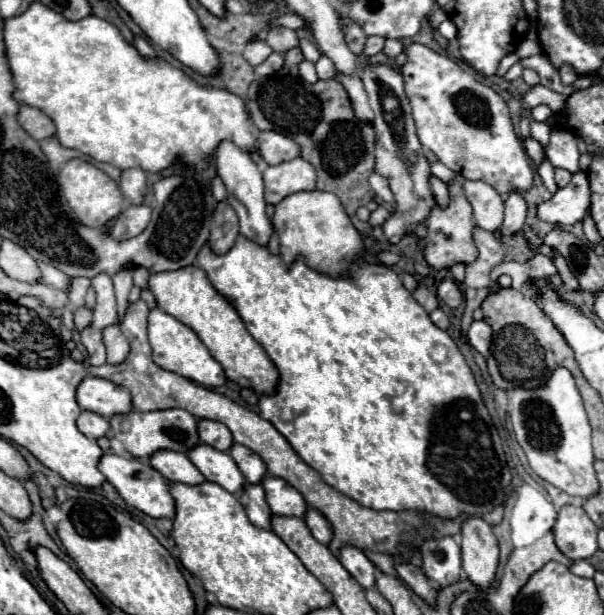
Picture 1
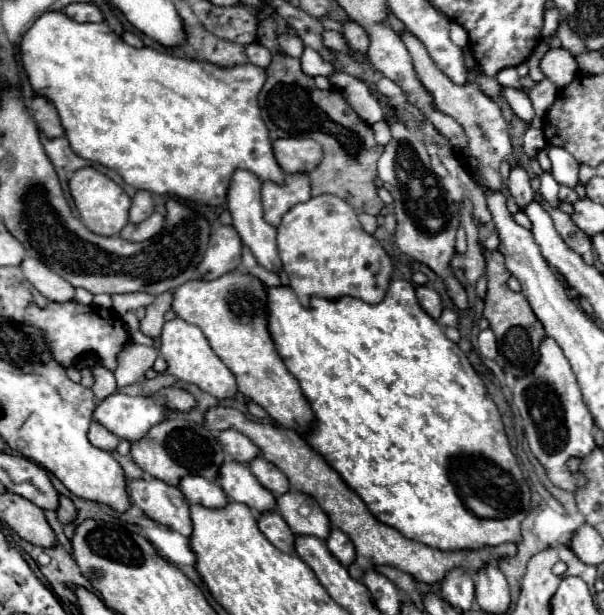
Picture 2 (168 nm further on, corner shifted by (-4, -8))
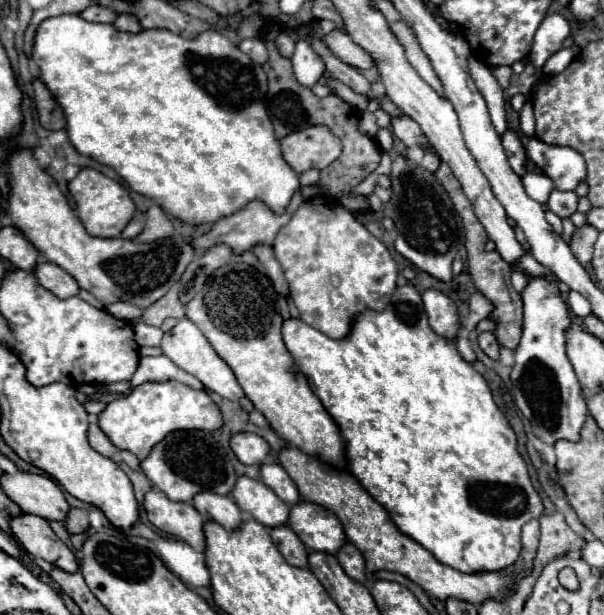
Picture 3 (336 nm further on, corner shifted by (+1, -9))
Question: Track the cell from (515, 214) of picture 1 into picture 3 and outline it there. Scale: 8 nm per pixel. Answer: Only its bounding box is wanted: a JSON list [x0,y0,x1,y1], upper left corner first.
[502,129,528,177]

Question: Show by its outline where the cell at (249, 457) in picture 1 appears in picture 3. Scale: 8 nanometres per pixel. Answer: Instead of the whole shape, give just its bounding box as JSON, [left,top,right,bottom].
[260,463,300,505]

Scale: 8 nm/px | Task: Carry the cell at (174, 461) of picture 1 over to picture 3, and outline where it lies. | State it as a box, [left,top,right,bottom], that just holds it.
[192,493,244,531]

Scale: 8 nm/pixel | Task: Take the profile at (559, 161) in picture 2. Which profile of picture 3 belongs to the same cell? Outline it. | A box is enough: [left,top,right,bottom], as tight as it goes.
[528,137,586,191]

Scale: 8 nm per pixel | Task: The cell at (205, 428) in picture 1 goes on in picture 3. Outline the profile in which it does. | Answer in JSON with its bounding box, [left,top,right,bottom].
[230,433,270,465]

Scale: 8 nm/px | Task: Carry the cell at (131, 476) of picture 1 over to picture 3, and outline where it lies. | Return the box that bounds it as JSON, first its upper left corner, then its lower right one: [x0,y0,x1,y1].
[144,489,206,553]

